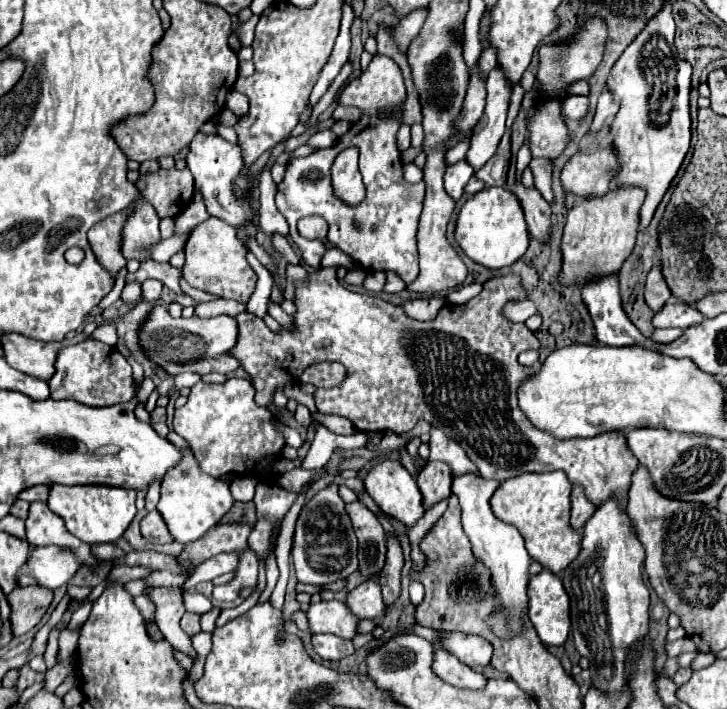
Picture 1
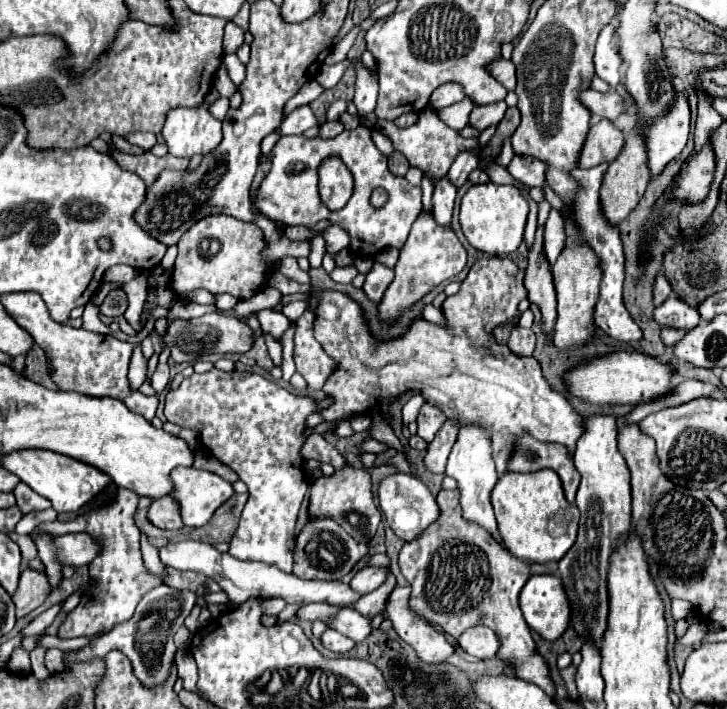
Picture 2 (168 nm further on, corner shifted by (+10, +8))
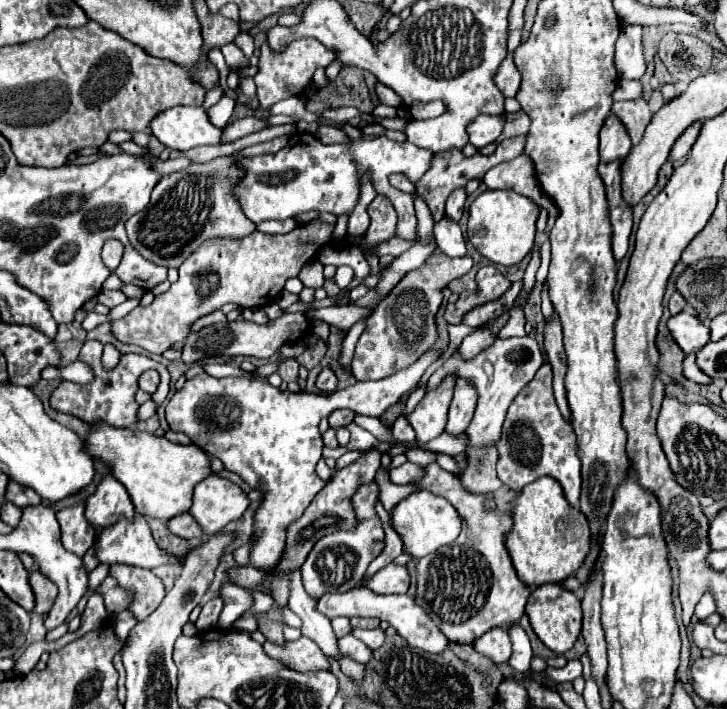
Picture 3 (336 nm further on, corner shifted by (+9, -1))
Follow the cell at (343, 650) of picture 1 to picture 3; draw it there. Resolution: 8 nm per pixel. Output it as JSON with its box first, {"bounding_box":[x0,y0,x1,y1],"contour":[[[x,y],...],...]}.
{"bounding_box":[339,633,373,665],"contour":[[[351,633],[339,639],[339,649],[341,649],[341,653],[345,657],[349,657],[349,659],[353,659],[357,663],[363,663],[363,665],[369,663],[369,659],[373,655],[373,651],[365,643],[361,643],[359,639],[355,639]]]}

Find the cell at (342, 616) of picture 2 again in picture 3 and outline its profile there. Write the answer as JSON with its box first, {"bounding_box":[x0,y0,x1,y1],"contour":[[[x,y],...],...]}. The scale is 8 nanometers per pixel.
{"bounding_box":[353,629,385,649],"contour":[[[353,629],[353,635],[357,639],[361,639],[363,643],[367,643],[371,649],[381,647],[383,641],[385,641],[385,631],[381,631],[381,629],[369,629],[369,631],[365,631],[365,629]]]}

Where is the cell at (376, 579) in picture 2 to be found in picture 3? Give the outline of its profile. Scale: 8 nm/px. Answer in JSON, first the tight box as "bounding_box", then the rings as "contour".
{"bounding_box":[367,563,411,595],"contour":[[[389,563],[387,567],[383,567],[381,571],[377,571],[367,587],[375,593],[381,593],[381,595],[391,595],[391,593],[407,593],[411,581],[409,581],[409,571],[405,565],[395,565],[395,563]]]}

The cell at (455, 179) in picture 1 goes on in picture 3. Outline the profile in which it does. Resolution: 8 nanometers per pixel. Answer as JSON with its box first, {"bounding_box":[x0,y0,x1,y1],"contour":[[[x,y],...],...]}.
{"bounding_box":[435,217,467,257],"contour":[[[443,217],[441,221],[435,223],[435,239],[437,239],[439,251],[445,253],[447,257],[467,255],[467,245],[465,245],[465,239],[463,239],[459,225],[449,221],[447,217]]]}

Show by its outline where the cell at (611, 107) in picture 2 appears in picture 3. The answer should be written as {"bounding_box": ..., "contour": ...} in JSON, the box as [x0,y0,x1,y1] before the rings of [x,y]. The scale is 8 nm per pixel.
{"bounding_box":[611,99,653,145],"contour":[[[645,99],[617,101],[617,103],[613,105],[611,113],[617,115],[617,117],[625,123],[625,127],[627,127],[631,139],[633,139],[633,145],[643,139],[643,131],[645,131],[647,123],[649,123],[651,117],[653,117],[653,113],[651,113],[651,109],[649,109],[649,103],[647,103]]]}

